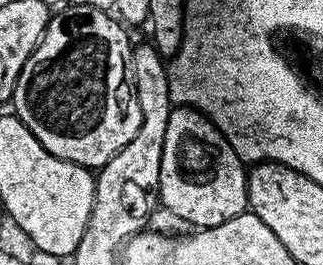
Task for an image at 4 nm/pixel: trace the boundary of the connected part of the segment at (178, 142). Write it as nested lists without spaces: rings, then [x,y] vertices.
[[[174,105],[167,120],[167,137],[163,139],[163,160],[159,168],[159,202],[175,217],[190,222],[190,227],[218,226],[246,213],[249,205],[247,170],[239,155],[233,153],[231,144],[221,134],[189,134],[189,114],[190,107]]]

